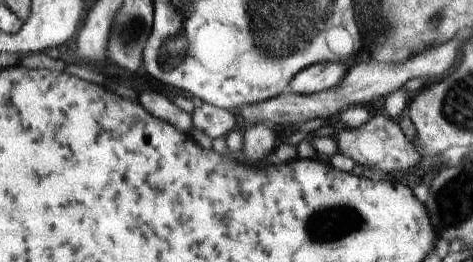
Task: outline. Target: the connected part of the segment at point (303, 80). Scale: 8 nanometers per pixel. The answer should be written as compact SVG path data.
M335 61L317 63L301 69L289 82L293 93L310 95L339 85L345 76L346 68Z

